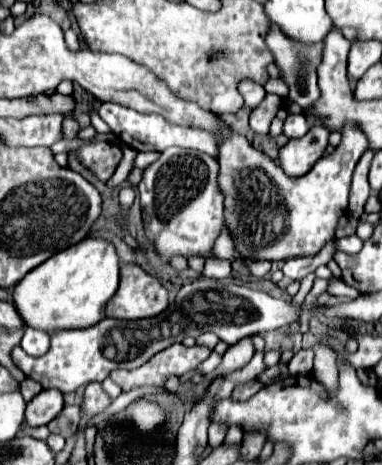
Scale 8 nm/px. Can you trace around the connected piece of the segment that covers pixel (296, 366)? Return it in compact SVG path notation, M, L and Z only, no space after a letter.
M301 349L299 353L295 353L295 357L289 361L287 367L289 367L289 373L297 373L297 375L309 373L313 367L313 351Z

